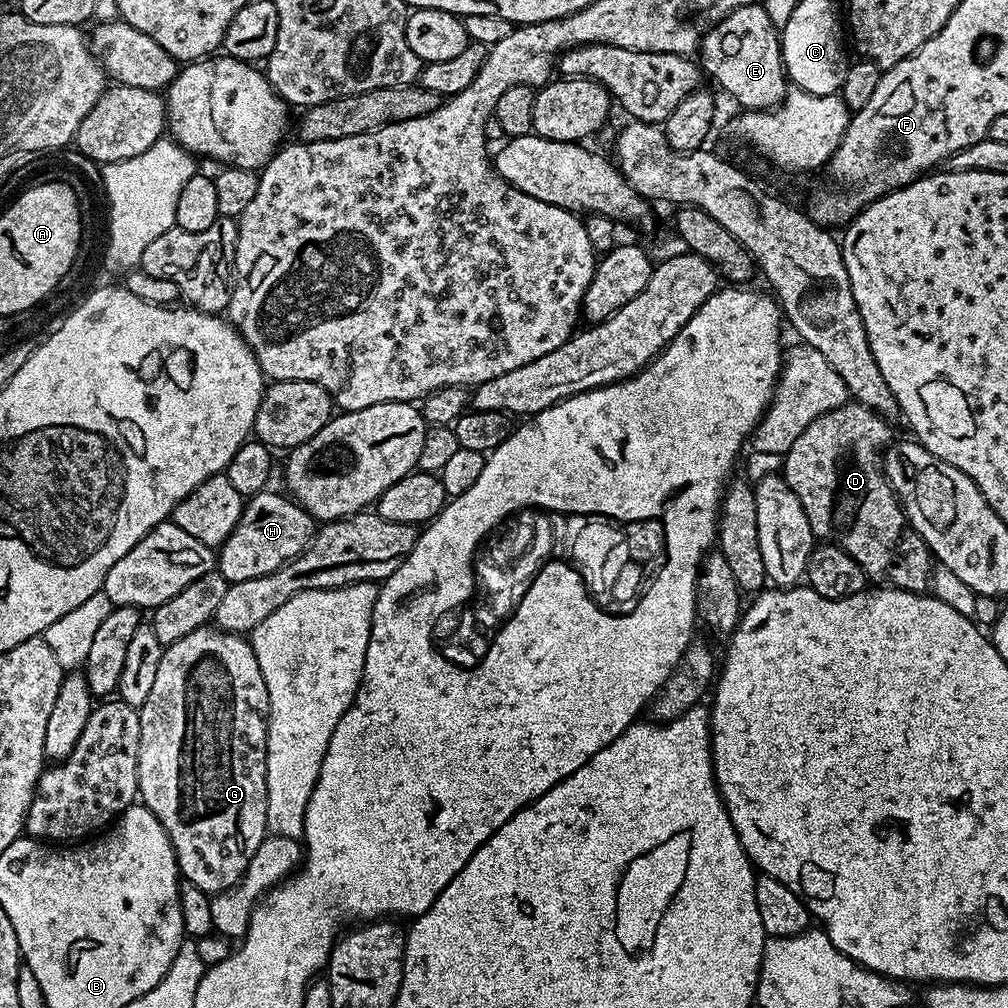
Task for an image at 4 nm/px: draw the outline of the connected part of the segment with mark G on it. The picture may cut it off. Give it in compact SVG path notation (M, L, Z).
M205 626L186 634L186 638L178 638L178 642L167 645L162 654L162 662L158 662L158 675L154 678L154 686L146 702L138 710L140 714L140 749L138 750L138 796L152 811L154 818L162 822L166 834L176 852L176 864L185 881L198 890L215 894L232 888L246 874L258 846L269 835L268 815L266 814L266 754L268 753L268 691L262 678L262 670L258 666L258 658L254 654L251 643L243 635L226 632L223 628Z

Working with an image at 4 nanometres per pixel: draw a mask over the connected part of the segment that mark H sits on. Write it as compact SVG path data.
M263 490L245 503L238 526L218 549L218 571L229 584L262 578L276 572L307 548L314 535L314 521L305 508L287 495Z

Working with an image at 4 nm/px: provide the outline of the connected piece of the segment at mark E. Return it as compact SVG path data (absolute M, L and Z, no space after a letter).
M753 2L750 6L742 6L738 10L731 12L725 20L719 20L704 36L704 41L701 42L698 49L698 60L702 65L703 71L707 73L707 75L709 72L709 74L741 104L739 106L741 109L774 109L779 105L783 105L784 96L787 94L790 87L790 81L784 71L784 53L780 50L780 32L778 31L776 24L770 22L770 14L766 14L763 3Z

